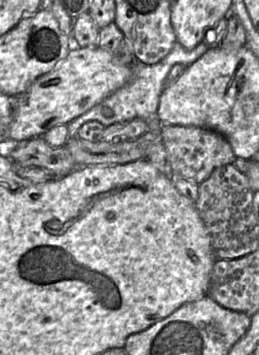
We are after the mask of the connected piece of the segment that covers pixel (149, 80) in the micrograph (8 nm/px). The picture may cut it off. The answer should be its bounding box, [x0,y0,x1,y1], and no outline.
[67,41,209,138]

